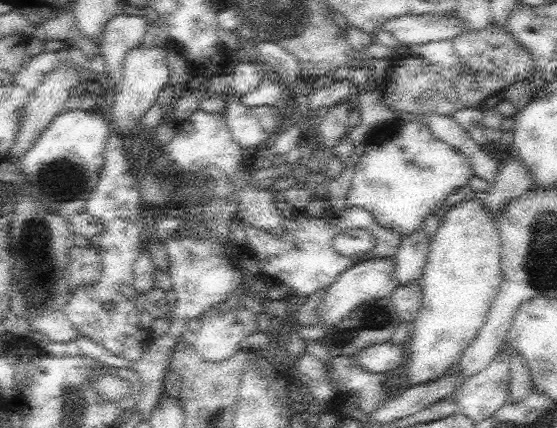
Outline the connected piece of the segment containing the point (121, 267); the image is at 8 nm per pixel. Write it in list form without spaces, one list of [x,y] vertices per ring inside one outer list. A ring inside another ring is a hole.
[[[109,135],[105,147],[105,165],[101,169],[99,183],[95,193],[91,193],[87,201],[87,213],[103,223],[101,235],[87,243],[87,247],[95,249],[95,253],[101,255],[101,275],[97,283],[75,287],[63,313],[79,329],[83,337],[101,343],[111,355],[123,357],[125,361],[135,361],[145,353],[147,349],[145,341],[151,333],[149,329],[145,331],[141,327],[141,311],[135,307],[139,291],[133,285],[135,261],[145,243],[143,225],[147,213],[143,213],[139,179],[133,169],[133,161],[127,157],[127,153],[129,151],[121,147],[121,141],[115,135]],[[107,301],[113,303],[113,309],[105,309]]]

